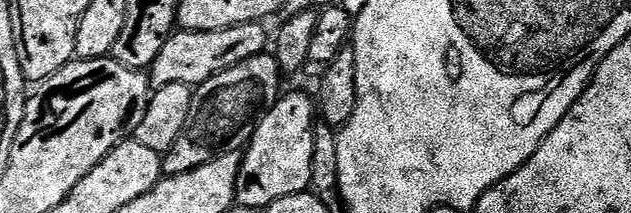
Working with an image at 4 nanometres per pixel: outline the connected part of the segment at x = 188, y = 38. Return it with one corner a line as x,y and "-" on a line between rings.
262,22
242,23
233,25
229,29
216,31
184,31
176,30
165,45
161,45
161,53
151,62
149,68
149,82
152,88
158,89
165,85
185,85
189,88
200,87
209,77
229,69
246,59
252,59
264,54
269,47
269,31

